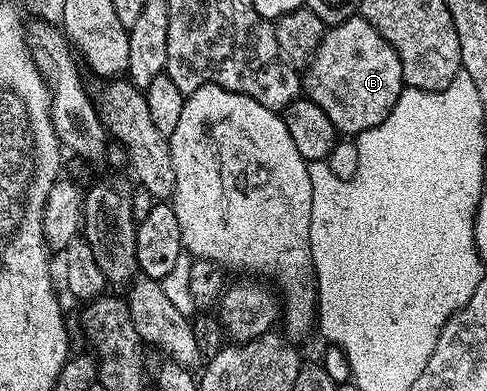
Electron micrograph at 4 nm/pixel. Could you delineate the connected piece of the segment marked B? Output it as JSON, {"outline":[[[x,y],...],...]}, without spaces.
{"outline":[[[356,17],[328,26],[317,53],[306,64],[301,75],[306,98],[325,109],[325,117],[333,121],[336,132],[357,137],[373,125],[381,125],[405,89],[403,66],[389,41],[368,19]]]}

